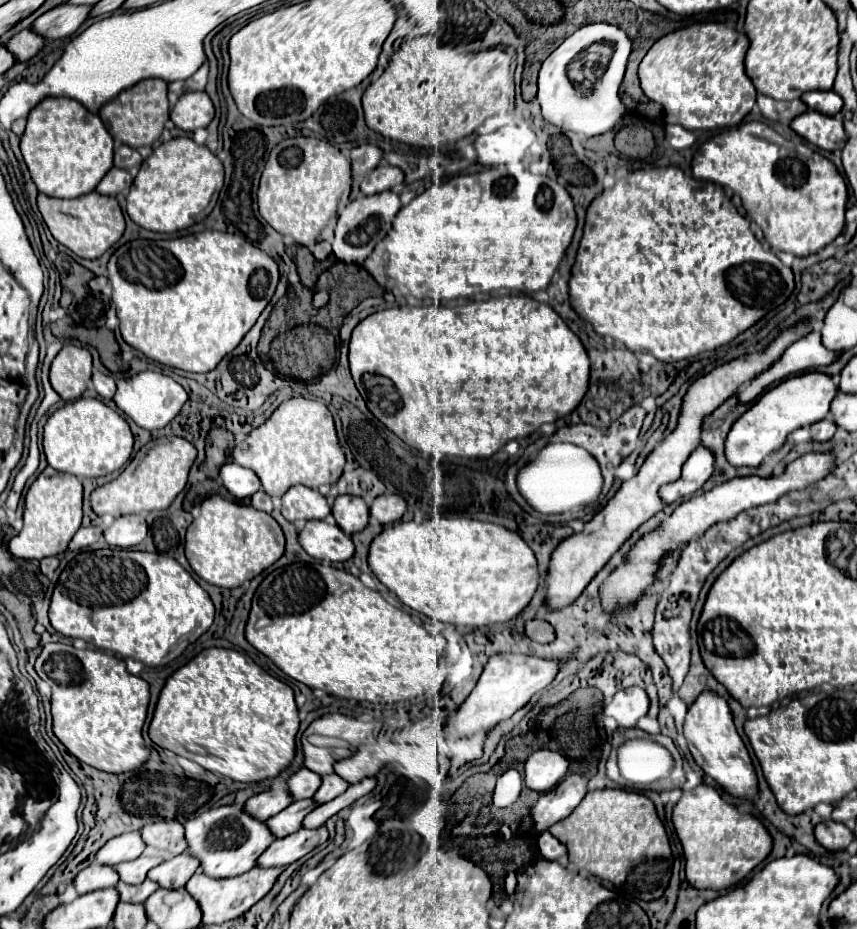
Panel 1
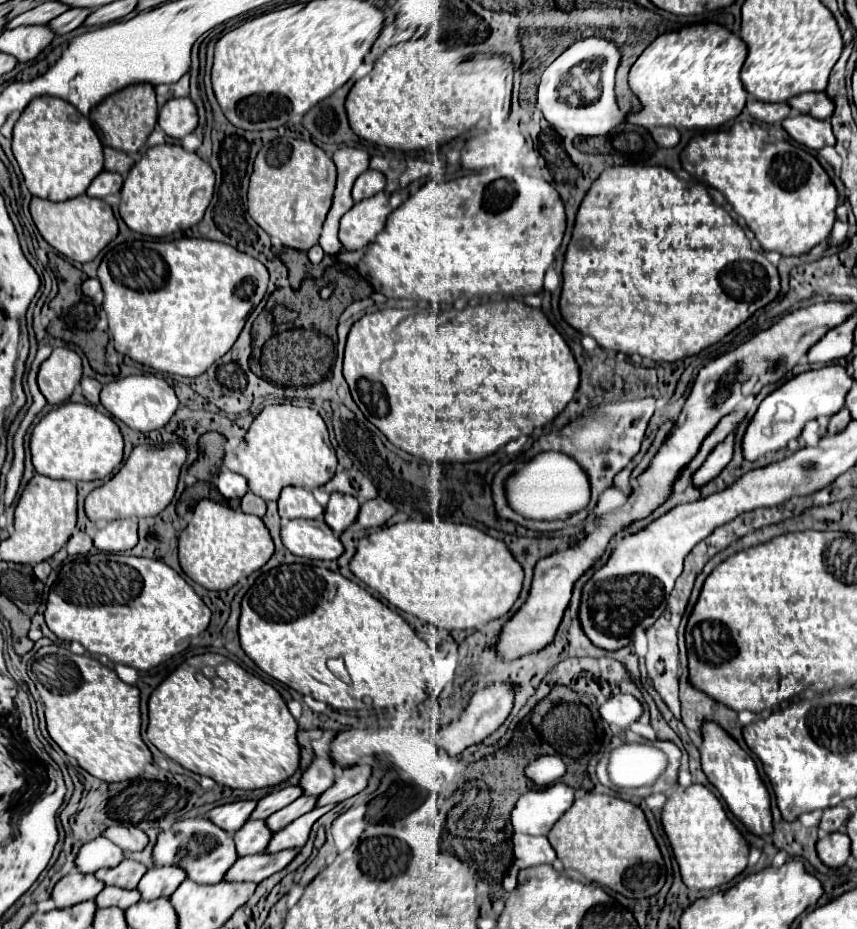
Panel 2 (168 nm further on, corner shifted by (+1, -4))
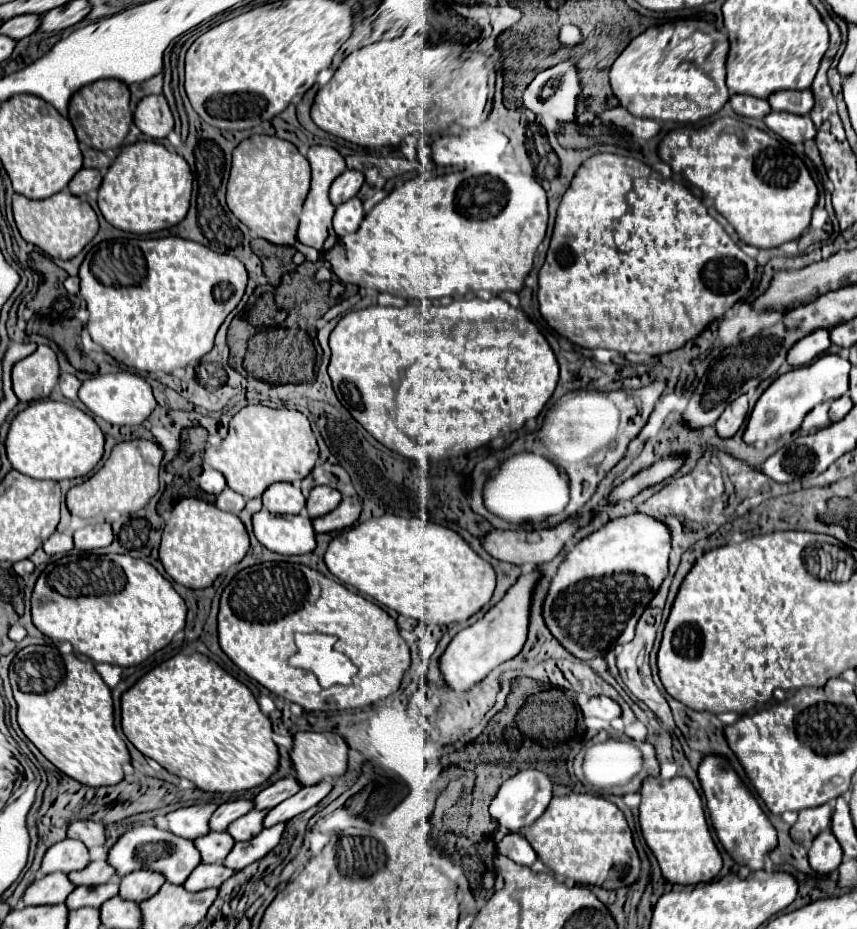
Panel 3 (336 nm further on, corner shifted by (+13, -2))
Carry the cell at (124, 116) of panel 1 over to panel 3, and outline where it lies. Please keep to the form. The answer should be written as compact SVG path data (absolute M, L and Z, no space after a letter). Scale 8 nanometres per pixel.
M97 81L83 87L79 93L75 93L75 97L69 103L69 121L77 131L77 139L99 151L119 149L133 125L133 113L129 103L131 91L121 81Z

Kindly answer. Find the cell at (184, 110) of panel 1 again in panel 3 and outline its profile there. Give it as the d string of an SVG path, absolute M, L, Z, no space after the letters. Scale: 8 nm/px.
M149 95L141 99L141 103L135 109L135 125L131 126L129 137L136 140L141 133L145 133L151 139L165 139L169 131L175 127L173 113L169 109L169 103L163 95Z

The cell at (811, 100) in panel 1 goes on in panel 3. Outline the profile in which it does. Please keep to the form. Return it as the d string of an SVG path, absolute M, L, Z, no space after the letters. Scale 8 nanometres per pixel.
M811 89L803 91L775 91L769 99L773 109L777 111L791 111L795 115L807 115L815 103Z

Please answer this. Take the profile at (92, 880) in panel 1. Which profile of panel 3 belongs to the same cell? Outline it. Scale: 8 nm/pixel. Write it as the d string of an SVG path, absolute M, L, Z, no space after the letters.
M51 873L35 879L25 895L23 901L25 905L57 905L65 903L67 895L75 889L75 885L69 881L65 873Z

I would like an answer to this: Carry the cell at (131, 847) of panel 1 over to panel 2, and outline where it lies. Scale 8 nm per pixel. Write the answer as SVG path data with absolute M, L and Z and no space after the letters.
M97 837L89 843L83 843L75 857L75 867L81 873L95 873L103 867L115 867L123 859L123 849L111 845L105 837Z

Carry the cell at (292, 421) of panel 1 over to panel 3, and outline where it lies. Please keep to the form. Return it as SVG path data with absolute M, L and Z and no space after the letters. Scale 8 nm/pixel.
M265 405L243 407L229 423L229 433L219 447L207 447L205 463L221 471L227 485L245 499L261 497L271 483L303 481L319 459L317 439L309 419L295 409L271 409Z

